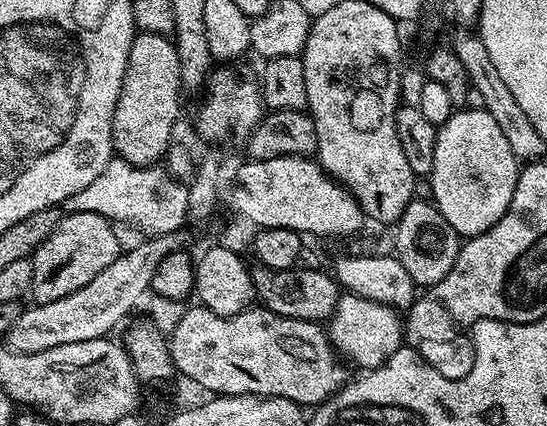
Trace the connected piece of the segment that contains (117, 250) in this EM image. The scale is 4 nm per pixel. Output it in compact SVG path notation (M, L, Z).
M65 212L56 230L32 252L31 300L41 305L54 303L54 299L62 299L62 295L74 295L74 291L78 291L78 287L86 287L98 271L110 267L122 252L116 229L117 226L101 214Z

